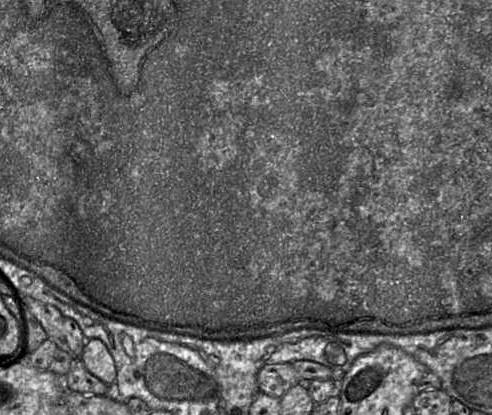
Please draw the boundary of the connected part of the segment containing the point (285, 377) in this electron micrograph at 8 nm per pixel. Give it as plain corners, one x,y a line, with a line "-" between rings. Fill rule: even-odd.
292,363
269,364
258,373
260,392
280,399
291,387
304,383

